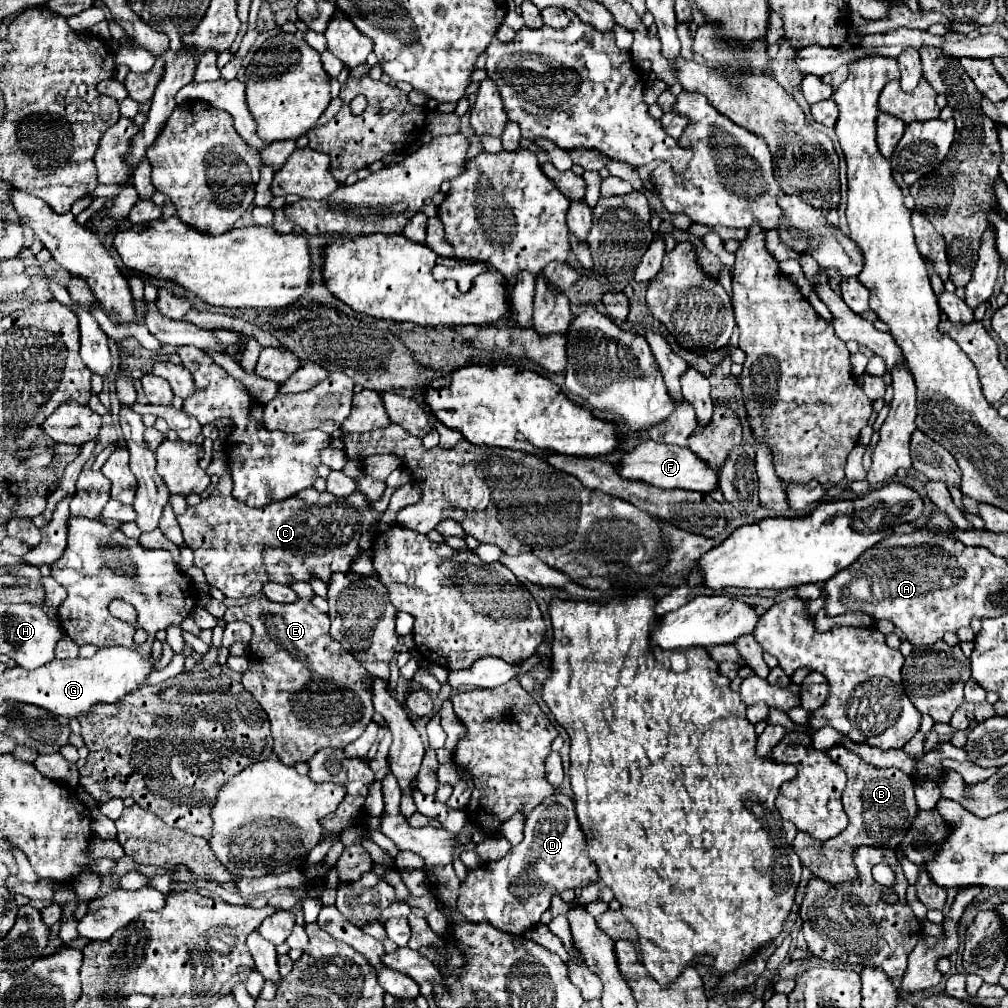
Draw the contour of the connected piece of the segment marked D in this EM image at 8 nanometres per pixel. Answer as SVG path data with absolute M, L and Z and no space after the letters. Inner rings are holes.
M559 793L541 801L527 815L523 833L523 841L503 859L482 863L467 873L457 901L457 911L461 911L465 921L489 923L505 933L523 935L539 923L559 889L581 889L599 881L597 867L585 851L585 835L579 829L571 797Z

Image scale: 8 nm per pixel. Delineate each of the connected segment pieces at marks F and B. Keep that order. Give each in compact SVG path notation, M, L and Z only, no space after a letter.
M643 441L631 451L625 451L619 459L617 473L631 481L645 481L659 489L689 489L709 493L717 489L717 473L709 469L701 459L695 457L693 451L675 445L661 445L655 441Z
M831 747L825 751L837 765L841 765L847 773L847 787L843 791L845 797L845 813L849 815L849 825L843 833L829 841L813 841L805 833L797 833L793 849L799 855L801 863L813 873L813 877L827 881L831 885L837 885L846 881L855 881L858 871L853 864L853 851L861 845L871 847L889 847L895 849L909 827L913 825L915 815L919 813L919 807L915 803L913 787L915 783L909 781L909 777L903 771L897 769L877 769L873 765L867 765L861 761L855 753L843 749L843 747Z

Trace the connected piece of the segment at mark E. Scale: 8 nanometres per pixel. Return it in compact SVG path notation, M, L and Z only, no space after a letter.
M255 597L249 603L245 603L243 607L229 607L225 611L223 619L227 623L231 623L231 621L245 621L245 623L249 623L253 627L253 637L249 641L249 669L247 669L247 673L243 673L243 681L241 683L259 701L263 711L269 715L271 733L273 733L273 751L275 751L275 755L279 757L281 763L293 767L299 761L309 761L309 757L313 757L313 753L317 753L321 749L327 749L327 747L345 749L351 741L361 737L361 733L371 723L371 717L375 713L373 711L373 695L371 695L373 693L373 675L365 667L361 667L361 663L349 651L341 649L341 645L335 639L331 639L331 635L329 635L329 615L327 613L321 613L319 609L315 609L311 603L307 603L303 599L297 599L295 603L283 605L283 603L273 603L267 597Z

